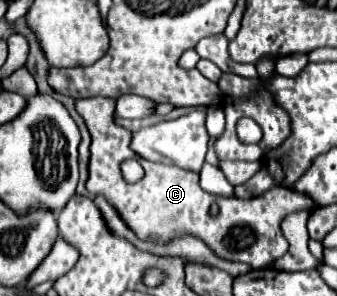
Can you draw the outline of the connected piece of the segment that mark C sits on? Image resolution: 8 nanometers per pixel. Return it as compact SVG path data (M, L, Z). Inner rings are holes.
M105 97L84 98L76 100L76 112L84 118L88 132L92 136L90 142L90 162L88 162L88 182L86 188L90 194L104 194L120 212L124 222L140 236L158 242L168 242L170 238L188 232L202 238L210 248L228 260L244 262L252 268L272 266L280 256L288 250L288 240L282 236L280 222L298 208L309 212L314 208L314 202L302 194L296 194L288 188L272 188L266 194L240 200L240 198L214 198L204 192L198 184L198 174L168 164L156 164L138 158L144 168L144 178L136 184L128 184L122 178L120 164L128 158L136 158L130 150L130 136L126 128L120 128L114 120L116 100ZM212 202L218 204L218 214L210 214Z

